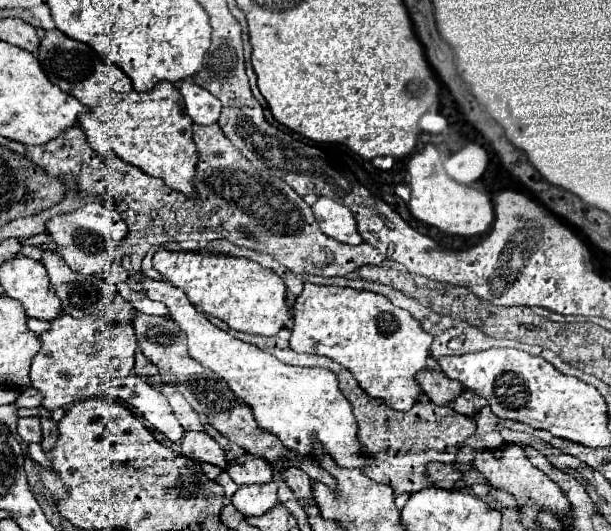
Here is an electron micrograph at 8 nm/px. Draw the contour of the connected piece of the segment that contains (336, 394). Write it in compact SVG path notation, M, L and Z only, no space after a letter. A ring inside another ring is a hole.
M129 256L123 258L123 268L143 286L145 294L151 300L159 300L169 308L169 318L183 330L187 336L189 356L197 360L203 368L219 374L233 394L243 400L255 416L255 422L261 430L275 434L287 448L293 448L305 456L311 454L313 440L319 440L325 446L325 452L345 468L357 468L367 464L367 458L359 454L357 442L357 422L351 412L351 404L339 390L337 378L325 368L307 368L307 366L287 366L275 356L259 350L253 344L241 342L229 336L225 330L213 326L205 314L201 314L187 296L177 290L171 282L157 282L141 272L131 268Z

